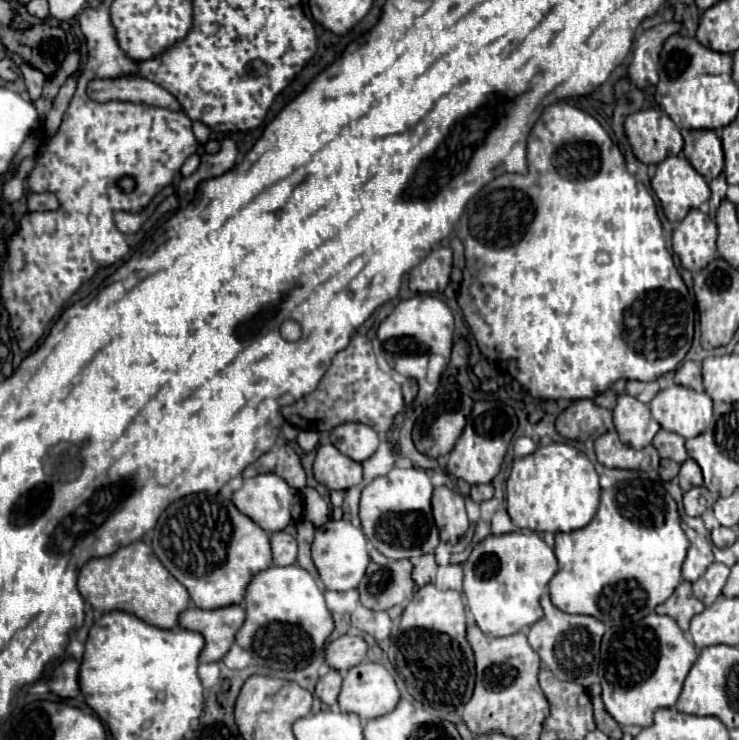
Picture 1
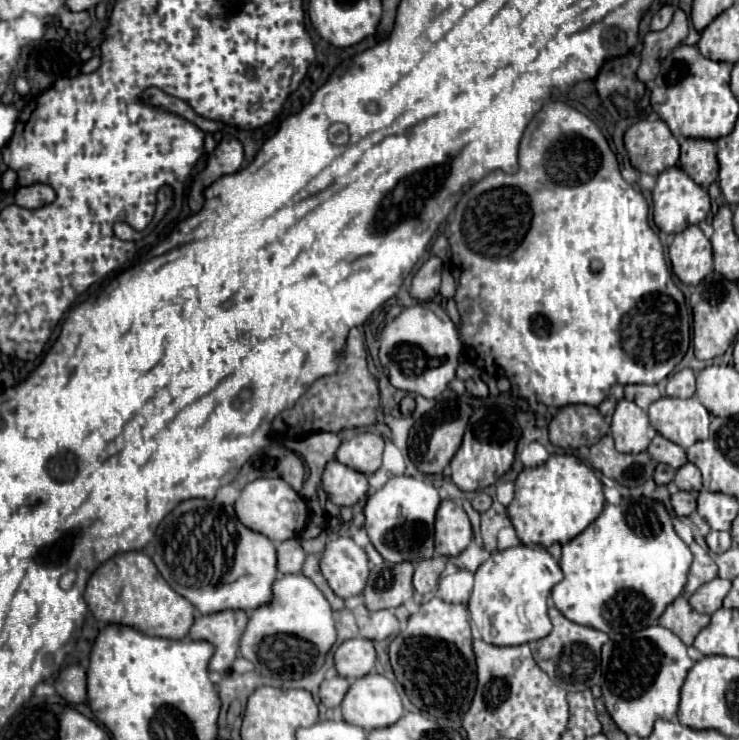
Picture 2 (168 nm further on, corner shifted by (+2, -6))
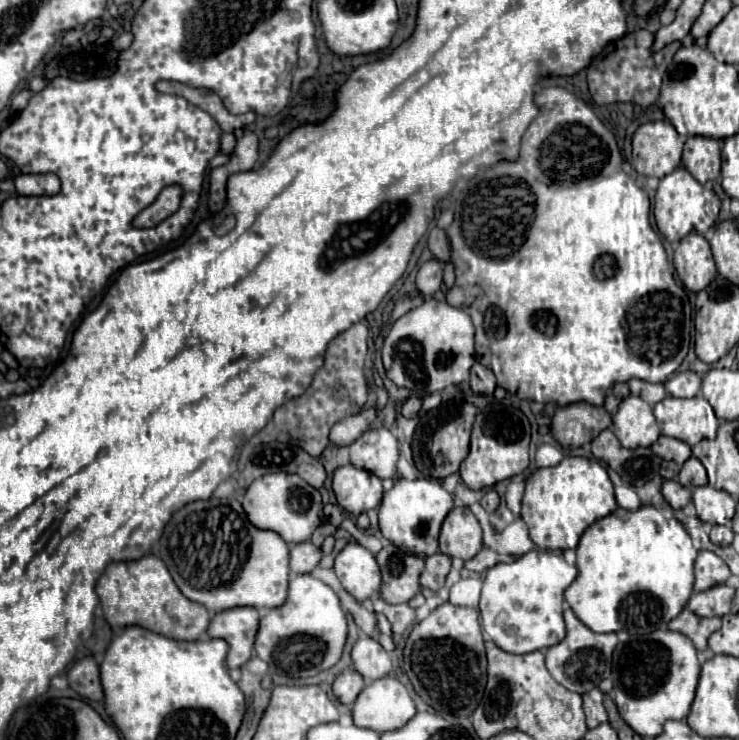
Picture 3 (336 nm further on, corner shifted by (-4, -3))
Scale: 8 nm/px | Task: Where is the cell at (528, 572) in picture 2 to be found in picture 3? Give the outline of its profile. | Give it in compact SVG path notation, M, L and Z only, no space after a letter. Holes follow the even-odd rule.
M529 551L517 557L511 563L497 563L495 567L485 571L483 591L481 591L481 623L489 637L495 641L497 647L509 653L529 653L543 647L551 647L565 637L565 623L563 623L563 591L571 585L577 577L575 562L566 561L563 551Z

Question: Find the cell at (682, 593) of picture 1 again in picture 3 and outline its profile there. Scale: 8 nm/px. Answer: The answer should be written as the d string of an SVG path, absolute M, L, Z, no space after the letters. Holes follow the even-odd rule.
M685 607L675 619L671 619L667 623L667 627L671 631L687 635L693 641L695 649L703 651L703 649L707 649L707 637L721 627L721 619L719 617L711 617L711 619L709 617L699 617Z

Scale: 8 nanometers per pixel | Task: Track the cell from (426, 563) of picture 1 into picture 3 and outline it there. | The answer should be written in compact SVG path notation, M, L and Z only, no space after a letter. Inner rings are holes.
M435 553L425 559L425 571L421 573L421 587L431 591L439 591L445 583L445 577L451 569L451 557L443 553Z

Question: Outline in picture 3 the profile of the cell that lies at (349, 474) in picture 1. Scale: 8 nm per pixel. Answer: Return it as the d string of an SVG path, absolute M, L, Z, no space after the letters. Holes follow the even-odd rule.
M343 465L333 473L333 491L337 503L353 515L379 507L383 497L381 479L353 465Z

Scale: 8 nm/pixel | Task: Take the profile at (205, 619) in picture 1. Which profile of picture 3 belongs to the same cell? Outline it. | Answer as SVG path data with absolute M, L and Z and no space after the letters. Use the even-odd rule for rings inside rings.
M233 607L215 613L215 617L209 623L207 635L227 641L229 653L225 663L229 669L237 669L251 659L257 629L259 613L255 607Z

